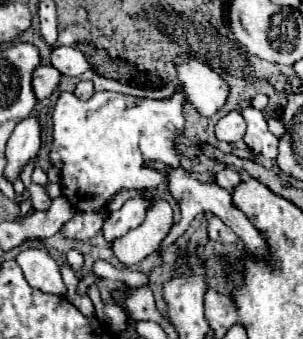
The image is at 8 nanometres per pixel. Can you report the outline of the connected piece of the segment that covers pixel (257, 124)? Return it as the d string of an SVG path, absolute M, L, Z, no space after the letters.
M248 106L242 110L242 116L248 124L246 134L244 134L244 142L248 144L248 148L262 154L268 160L274 160L278 156L278 138L268 130L264 114Z

